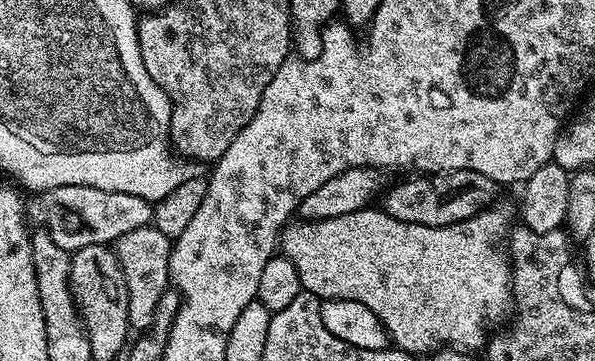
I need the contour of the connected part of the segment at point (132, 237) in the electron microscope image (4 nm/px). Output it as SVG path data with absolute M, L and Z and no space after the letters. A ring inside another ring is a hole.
M153 224L136 228L136 232L128 232L113 243L113 252L120 260L120 268L128 284L128 320L131 331L141 332L150 327L156 316L156 304L160 304L160 296L164 296L170 286L168 260L171 245L171 238L164 236L164 232L160 232Z

